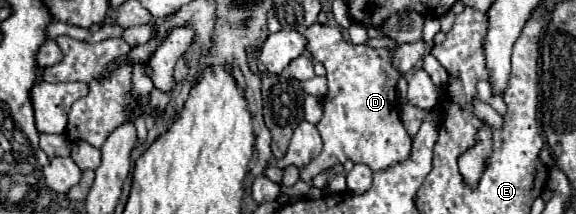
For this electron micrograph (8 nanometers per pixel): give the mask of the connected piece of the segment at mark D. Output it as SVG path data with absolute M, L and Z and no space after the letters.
M314 24L304 36L308 38L308 52L326 68L328 94L322 100L324 116L316 124L324 148L318 158L308 164L310 176L318 176L322 170L352 160L356 164L370 166L372 172L398 164L410 154L412 138L406 134L400 122L400 106L396 96L396 84L400 72L392 66L392 50L370 48L344 42L344 36L336 24Z

